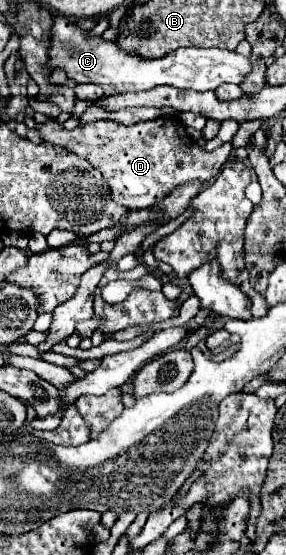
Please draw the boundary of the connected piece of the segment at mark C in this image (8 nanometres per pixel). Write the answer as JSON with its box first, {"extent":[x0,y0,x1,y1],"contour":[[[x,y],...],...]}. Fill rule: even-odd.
{"extent":[50,17,252,91],"contour":[[[54,17],[50,63],[52,69],[62,67],[68,73],[68,77],[74,79],[76,83],[112,85],[118,91],[146,91],[156,85],[172,85],[178,89],[194,89],[194,91],[214,91],[222,83],[242,83],[244,77],[252,71],[250,57],[242,57],[226,49],[186,47],[186,49],[176,49],[174,53],[162,59],[144,61],[142,57],[118,49],[116,43],[104,43],[100,37],[88,37],[88,35],[84,37],[84,35],[86,31],[76,27],[72,21],[64,17]]]}

